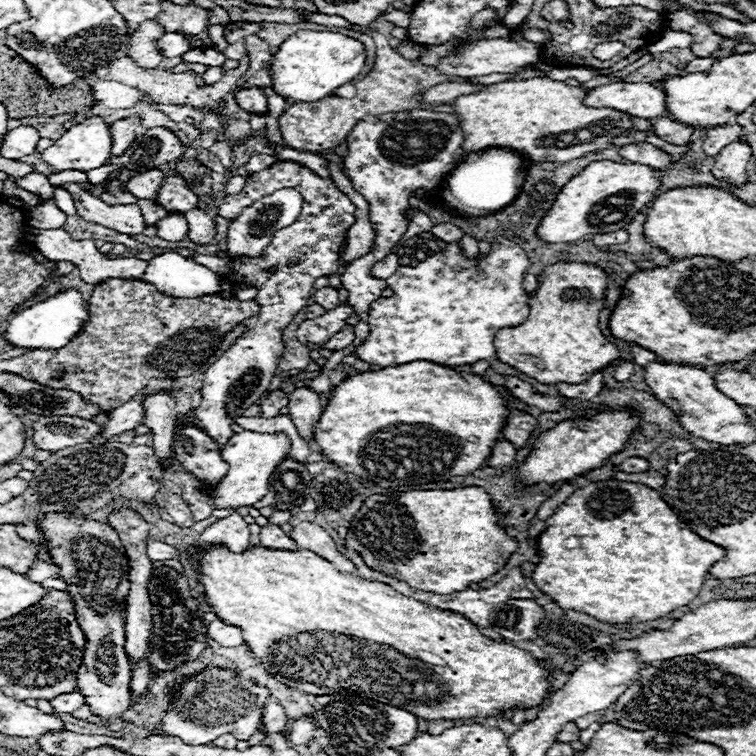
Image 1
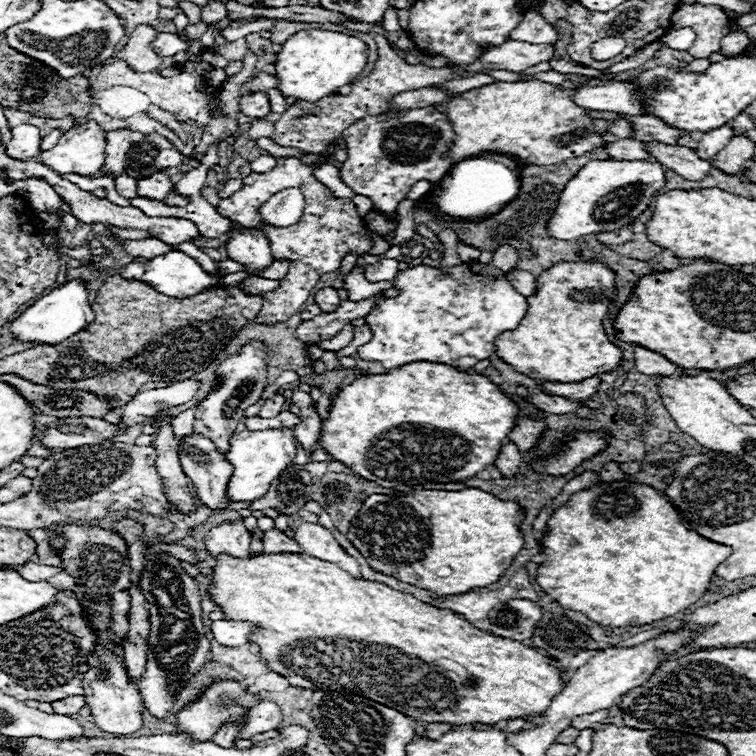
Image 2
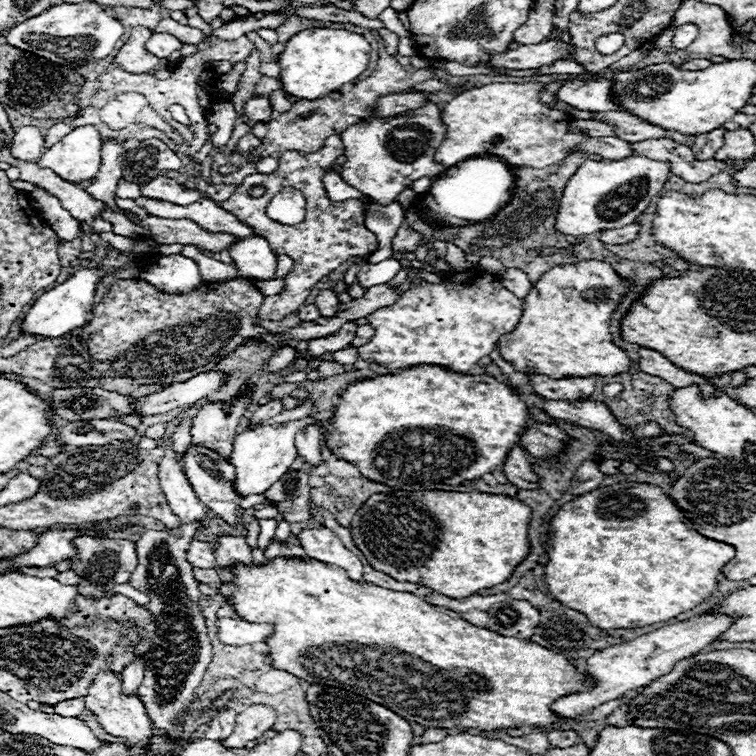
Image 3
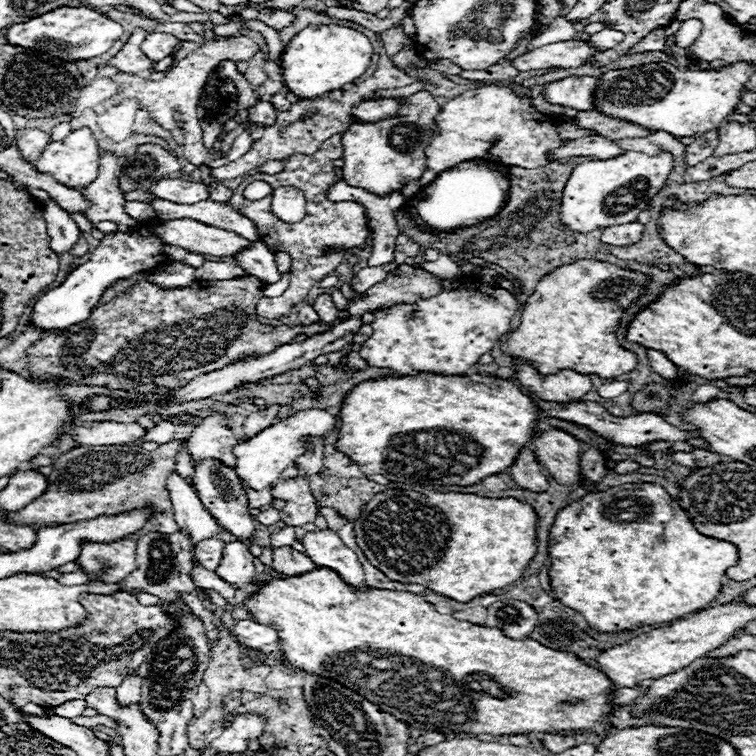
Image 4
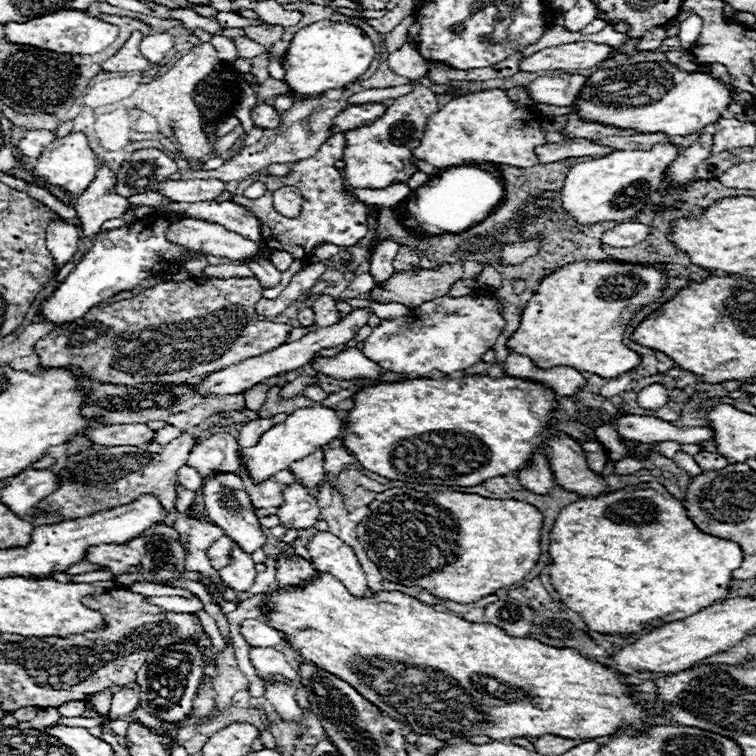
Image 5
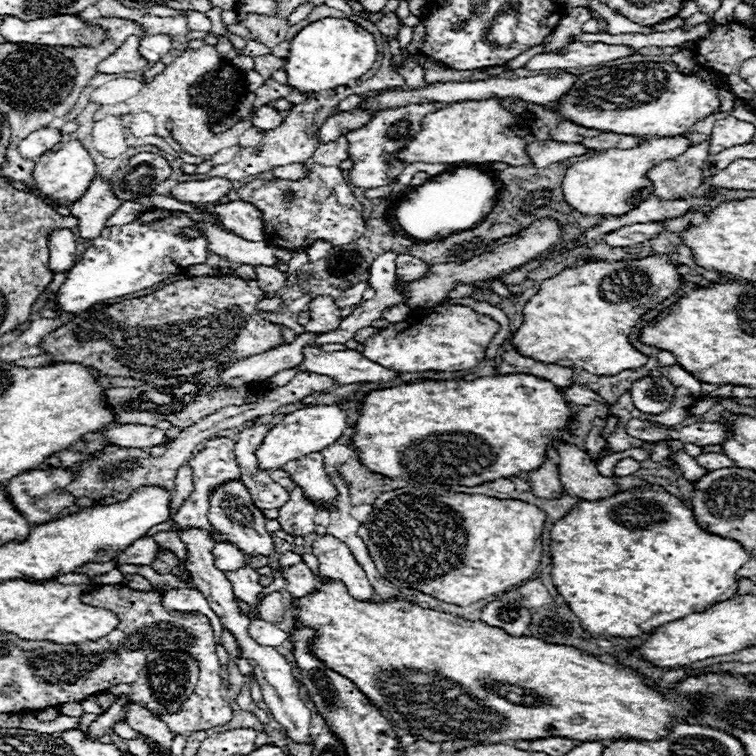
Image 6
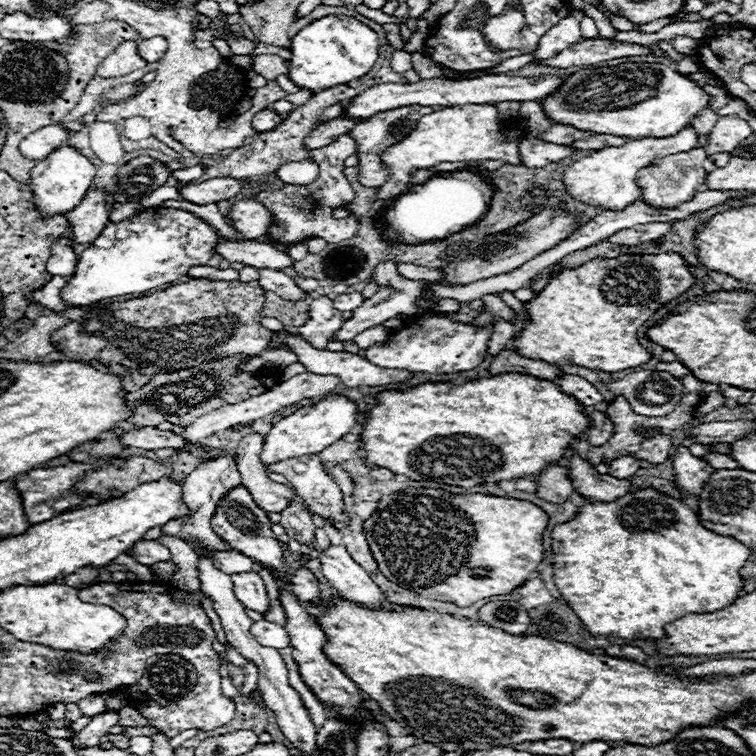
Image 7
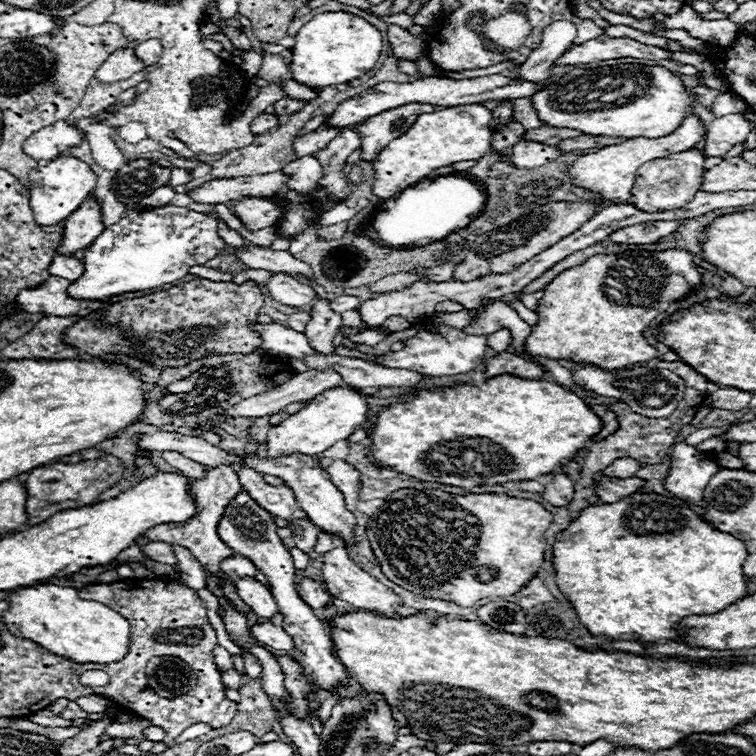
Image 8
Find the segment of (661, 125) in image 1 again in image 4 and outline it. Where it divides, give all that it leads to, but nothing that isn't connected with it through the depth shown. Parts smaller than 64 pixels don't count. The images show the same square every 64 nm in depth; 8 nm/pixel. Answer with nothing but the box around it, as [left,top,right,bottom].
[576,110,654,138]

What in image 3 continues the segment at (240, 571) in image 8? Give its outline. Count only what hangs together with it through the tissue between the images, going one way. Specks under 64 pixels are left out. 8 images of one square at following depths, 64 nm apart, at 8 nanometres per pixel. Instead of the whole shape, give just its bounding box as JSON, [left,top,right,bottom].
[186,542,214,568]

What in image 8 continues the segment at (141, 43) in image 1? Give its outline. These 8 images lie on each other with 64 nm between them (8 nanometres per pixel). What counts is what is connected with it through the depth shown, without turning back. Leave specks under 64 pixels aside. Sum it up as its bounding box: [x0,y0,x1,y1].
[96,46,146,82]

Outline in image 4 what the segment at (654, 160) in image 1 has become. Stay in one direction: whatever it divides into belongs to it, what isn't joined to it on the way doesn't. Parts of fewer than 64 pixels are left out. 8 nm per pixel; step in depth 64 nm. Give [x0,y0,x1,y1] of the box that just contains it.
[552,136,624,160]

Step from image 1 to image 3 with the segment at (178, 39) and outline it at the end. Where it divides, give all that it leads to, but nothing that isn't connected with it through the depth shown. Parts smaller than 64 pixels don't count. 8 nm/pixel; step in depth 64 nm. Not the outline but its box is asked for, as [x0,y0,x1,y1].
[146,32,182,58]

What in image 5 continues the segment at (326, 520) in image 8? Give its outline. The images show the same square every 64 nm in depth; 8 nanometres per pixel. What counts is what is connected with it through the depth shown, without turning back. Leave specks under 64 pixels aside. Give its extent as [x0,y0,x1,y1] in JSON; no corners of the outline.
[290,448,324,488]

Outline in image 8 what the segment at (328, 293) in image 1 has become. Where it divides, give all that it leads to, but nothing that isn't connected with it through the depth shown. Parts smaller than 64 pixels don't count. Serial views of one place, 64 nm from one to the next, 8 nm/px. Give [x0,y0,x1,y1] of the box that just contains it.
[302,296,342,354]

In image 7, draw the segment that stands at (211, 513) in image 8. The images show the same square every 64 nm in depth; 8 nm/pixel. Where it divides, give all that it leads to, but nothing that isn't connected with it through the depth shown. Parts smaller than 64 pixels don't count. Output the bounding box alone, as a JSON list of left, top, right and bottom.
[162,454,240,552]

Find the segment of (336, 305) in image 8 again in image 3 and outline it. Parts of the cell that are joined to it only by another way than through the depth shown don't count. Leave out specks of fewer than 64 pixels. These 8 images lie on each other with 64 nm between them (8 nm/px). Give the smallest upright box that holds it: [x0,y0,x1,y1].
[358,258,400,286]

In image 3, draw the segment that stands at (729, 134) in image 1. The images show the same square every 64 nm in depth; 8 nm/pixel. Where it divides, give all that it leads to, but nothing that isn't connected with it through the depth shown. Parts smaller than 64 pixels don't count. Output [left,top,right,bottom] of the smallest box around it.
[692,128,726,160]

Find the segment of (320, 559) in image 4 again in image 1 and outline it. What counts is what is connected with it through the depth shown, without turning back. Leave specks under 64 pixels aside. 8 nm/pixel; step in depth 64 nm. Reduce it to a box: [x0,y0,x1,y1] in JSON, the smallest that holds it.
[290,522,356,574]

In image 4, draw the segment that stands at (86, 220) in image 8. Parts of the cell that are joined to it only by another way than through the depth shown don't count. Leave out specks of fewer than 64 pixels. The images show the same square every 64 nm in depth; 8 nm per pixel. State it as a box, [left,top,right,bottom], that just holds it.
[82,152,140,232]

